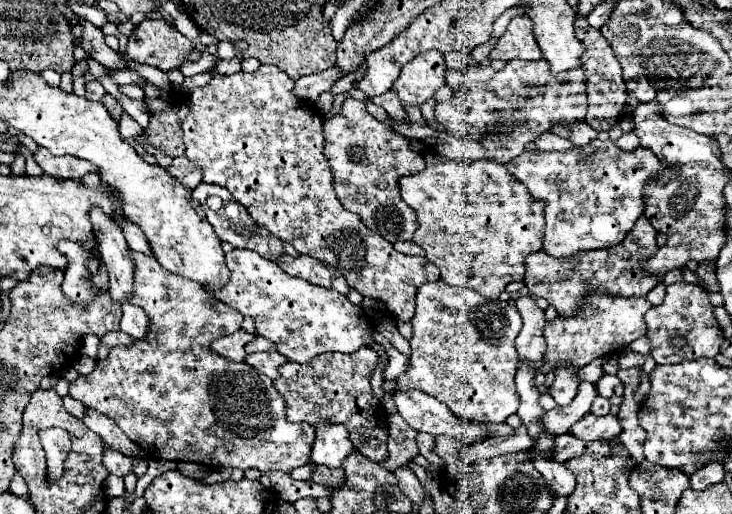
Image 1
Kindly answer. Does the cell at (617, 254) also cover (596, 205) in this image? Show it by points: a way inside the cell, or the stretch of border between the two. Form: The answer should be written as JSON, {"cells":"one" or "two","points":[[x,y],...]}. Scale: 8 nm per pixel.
{"cells":"two","points":[[575,255],[580,251],[604,250],[605,248],[612,247],[612,245],[621,243],[621,240],[634,228],[636,221],[643,216]]}

